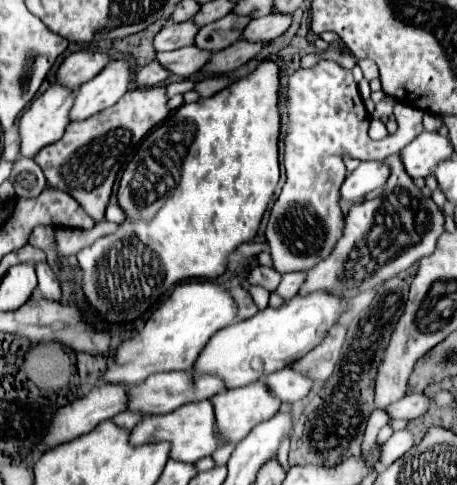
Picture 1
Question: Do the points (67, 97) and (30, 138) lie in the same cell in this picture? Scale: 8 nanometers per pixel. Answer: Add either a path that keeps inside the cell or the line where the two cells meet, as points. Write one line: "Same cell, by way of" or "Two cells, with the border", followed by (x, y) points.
Same cell, by way of (63, 108), (41, 131)

